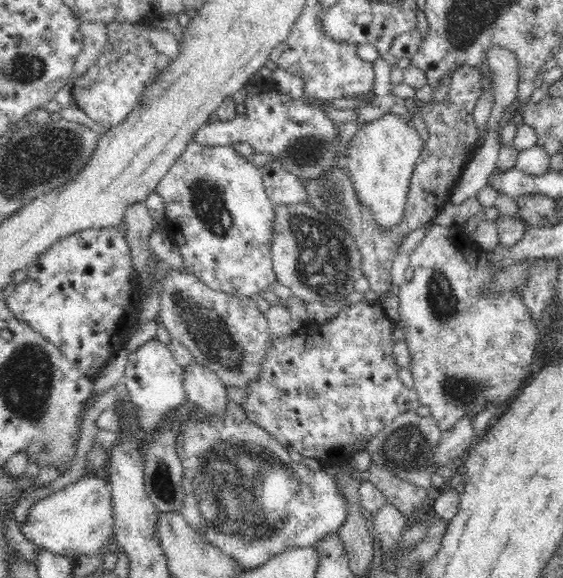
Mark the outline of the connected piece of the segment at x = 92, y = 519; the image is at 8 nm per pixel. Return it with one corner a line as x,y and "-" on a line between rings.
103,475
83,476
75,483
51,493
38,500
28,512
26,521
20,525
23,535
41,550
49,550
54,554
76,560
80,555
90,556
99,553
106,546
111,547
114,538
114,516
112,503
112,490
110,483
105,481

